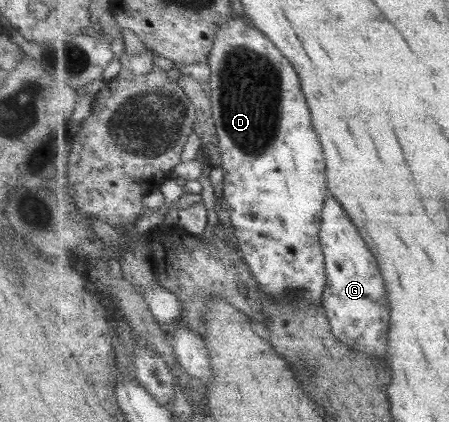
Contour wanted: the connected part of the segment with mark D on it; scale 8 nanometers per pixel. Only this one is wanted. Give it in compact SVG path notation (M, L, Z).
M232 19L222 25L209 62L210 97L224 173L223 193L239 242L238 250L247 263L248 275L254 275L260 283L261 292L278 300L282 306L296 309L312 304L323 305L322 298L327 289L327 262L321 229L330 190L324 148L314 130L312 114L300 88L300 76L272 40L241 19Z

